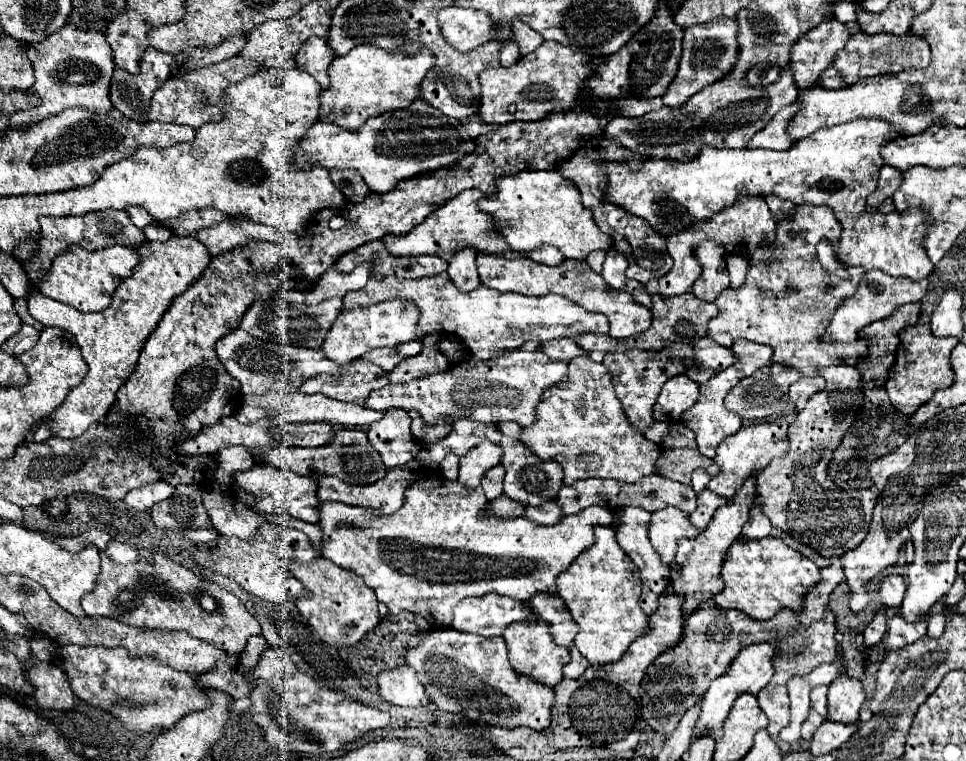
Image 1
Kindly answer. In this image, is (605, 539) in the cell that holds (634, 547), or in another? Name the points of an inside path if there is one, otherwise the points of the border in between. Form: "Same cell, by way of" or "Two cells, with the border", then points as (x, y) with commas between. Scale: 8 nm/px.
Two cells, with the border (615, 528), (618, 544), (632, 558), (637, 569), (640, 569), (641, 581), (643, 582), (641, 607), (649, 615)

